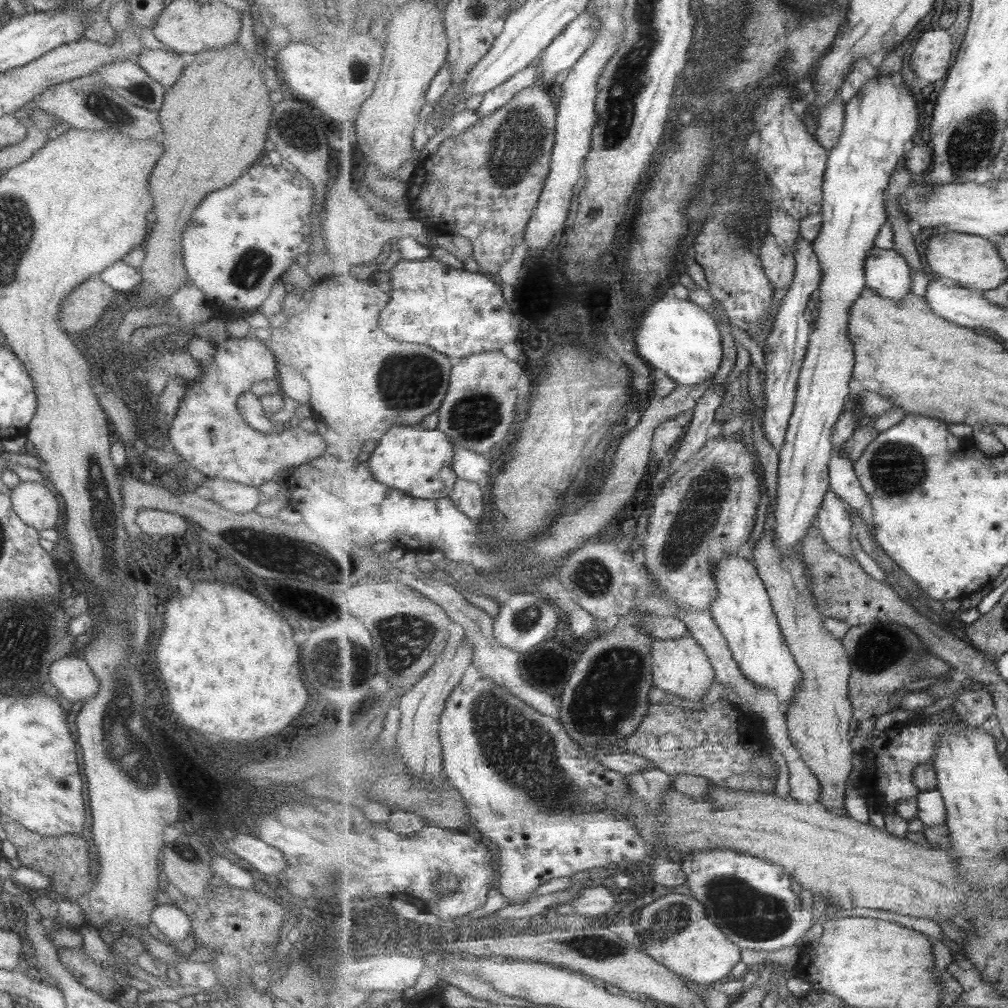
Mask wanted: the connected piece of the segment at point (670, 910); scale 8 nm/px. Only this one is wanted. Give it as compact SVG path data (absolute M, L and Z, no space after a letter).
M667 892L660 899L647 904L640 912L640 921L638 922L637 934L643 942L643 949L652 956L657 962L660 962L671 972L675 972L680 979L691 980L703 986L711 986L719 982L721 978L731 975L733 968L742 961L742 949L735 942L731 942L728 936L721 931L715 922L707 918L705 906L697 900L685 894Z

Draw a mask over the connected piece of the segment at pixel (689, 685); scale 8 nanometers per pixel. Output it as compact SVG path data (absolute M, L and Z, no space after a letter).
M691 635L652 642L654 685L685 700L697 701L707 694L716 679L716 670L705 649Z

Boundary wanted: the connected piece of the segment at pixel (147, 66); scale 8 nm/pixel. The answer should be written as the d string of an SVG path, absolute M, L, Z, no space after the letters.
M143 47L138 53L137 64L165 90L175 84L184 67L180 55L173 51Z

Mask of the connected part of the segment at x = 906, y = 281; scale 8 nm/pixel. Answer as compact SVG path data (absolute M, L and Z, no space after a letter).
M873 247L865 261L868 287L896 301L911 294L911 271L907 260L893 249Z

